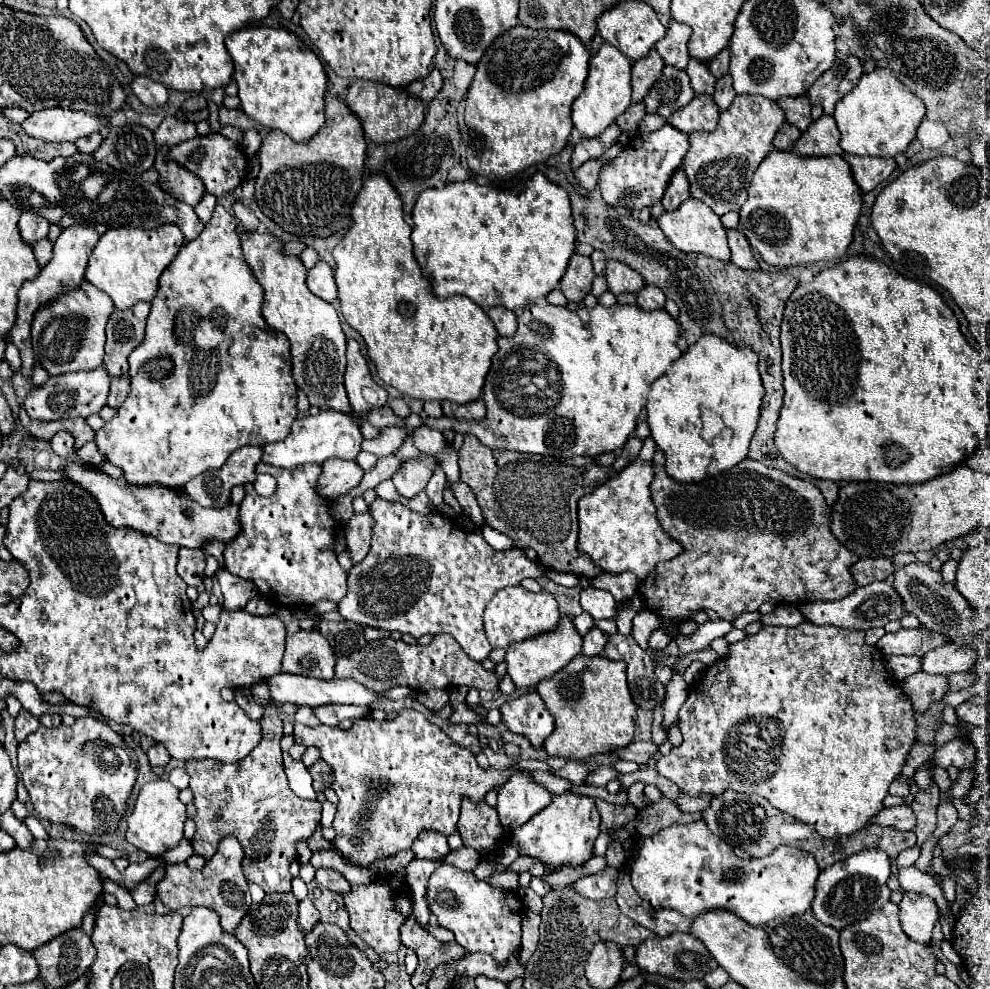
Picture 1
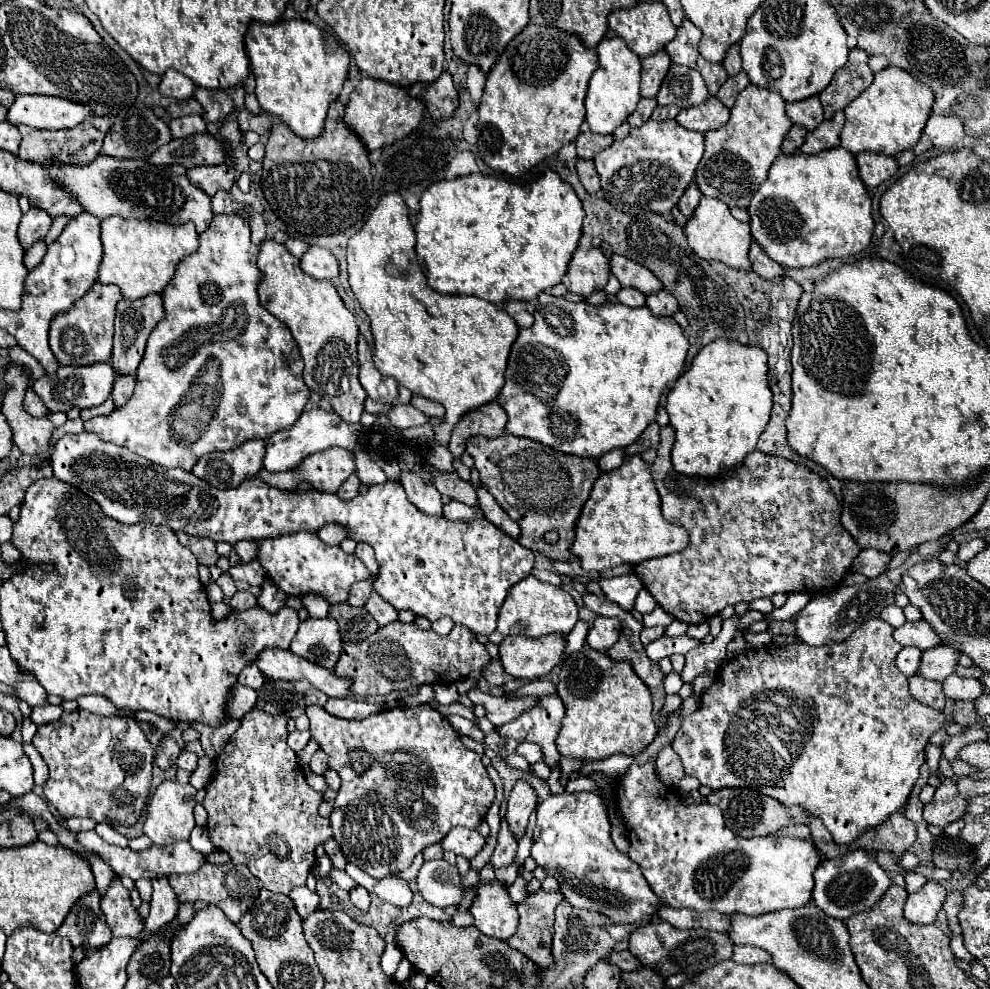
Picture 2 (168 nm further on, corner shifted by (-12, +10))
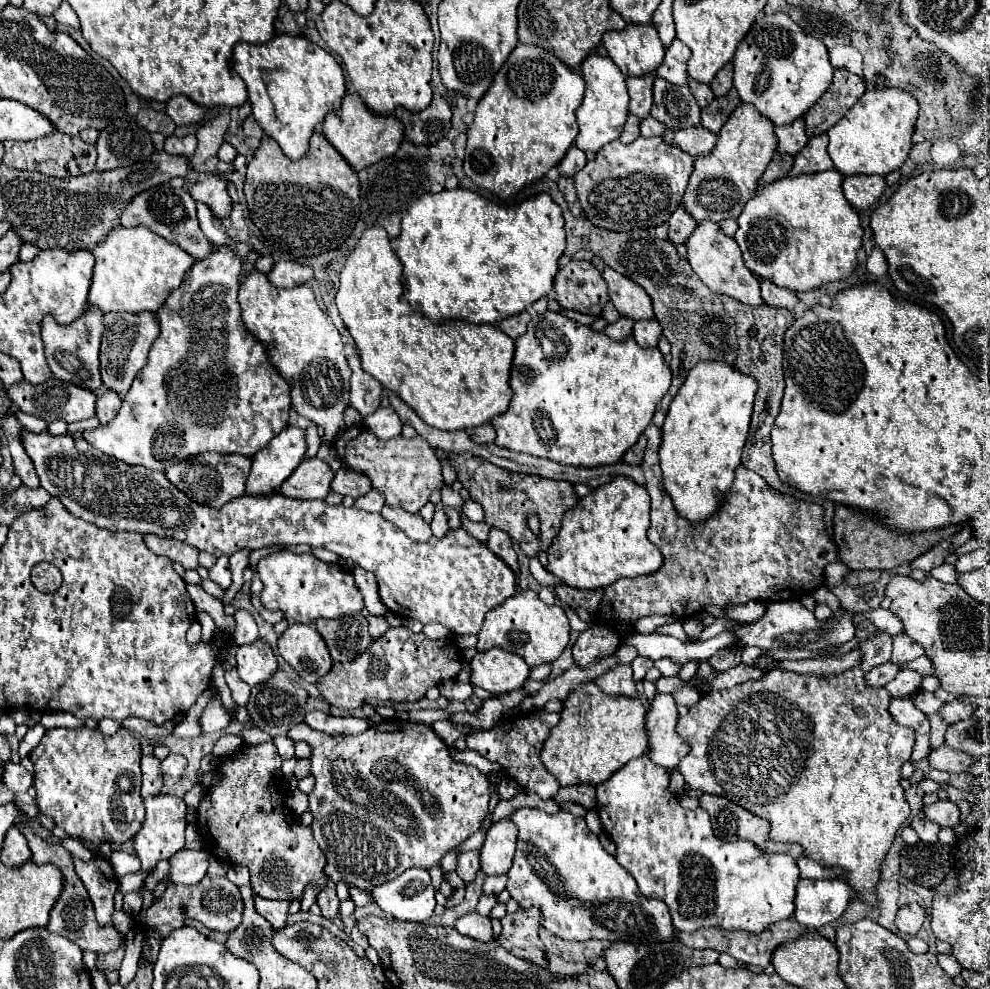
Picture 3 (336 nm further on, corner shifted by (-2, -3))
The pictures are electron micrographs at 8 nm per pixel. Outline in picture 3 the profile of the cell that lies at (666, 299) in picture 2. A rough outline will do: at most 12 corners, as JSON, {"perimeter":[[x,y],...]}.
{"perimeter":[[655,318],[637,322],[633,338],[641,348],[653,348],[661,338]]}

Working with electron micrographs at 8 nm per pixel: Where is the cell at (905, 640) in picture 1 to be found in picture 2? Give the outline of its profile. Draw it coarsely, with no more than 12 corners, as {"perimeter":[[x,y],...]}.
{"perimeter":[[925,619],[903,623],[893,631],[901,645],[921,651],[941,645]]}

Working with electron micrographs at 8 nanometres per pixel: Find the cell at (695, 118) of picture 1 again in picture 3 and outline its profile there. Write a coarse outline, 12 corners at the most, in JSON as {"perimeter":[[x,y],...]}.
{"perimeter":[[703,126],[667,130],[667,144],[693,158],[709,154],[717,136]]}

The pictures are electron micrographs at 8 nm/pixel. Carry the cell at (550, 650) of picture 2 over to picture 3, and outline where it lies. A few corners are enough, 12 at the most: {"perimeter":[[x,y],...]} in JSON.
{"perimeter":[[501,648],[477,652],[469,682],[497,696],[521,688],[529,666]]}

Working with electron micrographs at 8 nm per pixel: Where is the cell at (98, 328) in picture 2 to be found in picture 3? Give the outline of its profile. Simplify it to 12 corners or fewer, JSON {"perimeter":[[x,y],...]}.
{"perimeter":[[103,314],[41,322],[51,372],[97,392]]}

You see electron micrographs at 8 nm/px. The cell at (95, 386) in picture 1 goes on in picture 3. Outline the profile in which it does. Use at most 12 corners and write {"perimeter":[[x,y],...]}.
{"perimeter":[[51,378],[7,388],[21,412],[45,422],[95,414],[97,394]]}

